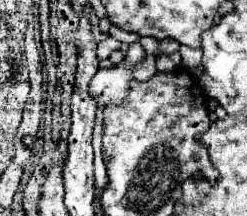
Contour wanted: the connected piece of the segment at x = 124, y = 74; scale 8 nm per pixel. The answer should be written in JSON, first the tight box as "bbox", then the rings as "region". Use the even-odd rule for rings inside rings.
{"bbox":[91,44,145,108],"region":[[[129,44],[127,56],[121,64],[109,70],[99,70],[97,76],[91,78],[91,96],[97,102],[97,106],[105,108],[127,96],[127,86],[133,80],[131,68],[143,58],[145,58],[145,50],[141,48],[141,44]]]}

